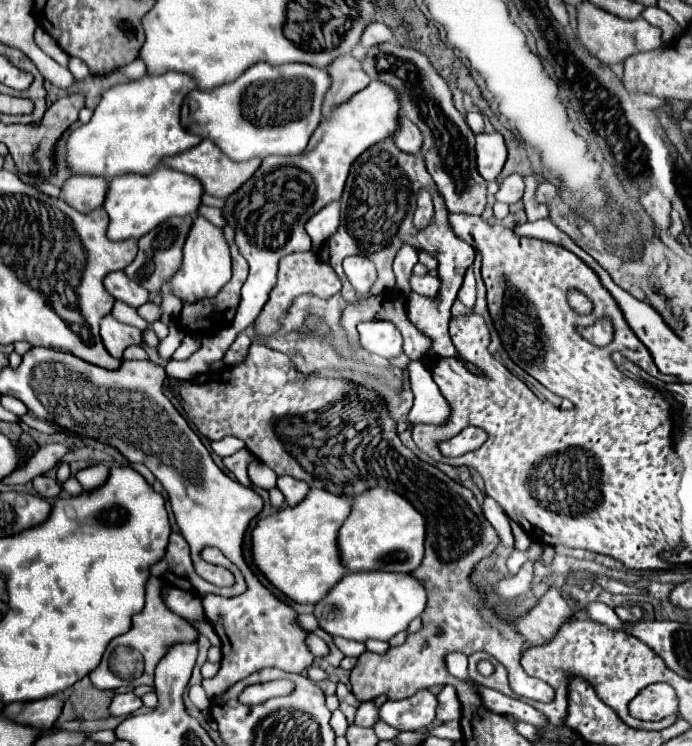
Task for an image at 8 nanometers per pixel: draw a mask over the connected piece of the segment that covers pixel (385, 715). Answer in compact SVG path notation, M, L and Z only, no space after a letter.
M419 690L415 696L391 702L387 700L379 712L381 720L397 730L421 730L435 720L437 696L429 690Z

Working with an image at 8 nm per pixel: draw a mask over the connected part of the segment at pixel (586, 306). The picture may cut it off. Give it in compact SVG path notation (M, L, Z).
M571 292L571 294L569 294L569 304L571 304L577 312L589 312L589 310L591 310L589 298L585 298L581 292Z

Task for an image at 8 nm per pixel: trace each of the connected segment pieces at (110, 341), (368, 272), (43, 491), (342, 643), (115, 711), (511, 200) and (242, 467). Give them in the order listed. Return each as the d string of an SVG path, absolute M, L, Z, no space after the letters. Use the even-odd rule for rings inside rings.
M107 314L101 320L101 338L103 338L103 344L105 344L107 352L113 358L123 360L125 348L129 348L133 344L135 346L141 344L141 330L133 328L133 326L127 326L127 324L115 320L111 314Z
M357 254L357 256L349 256L347 262L345 262L345 272L347 272L347 278L349 282L353 284L353 288L363 296L371 290L373 282L377 280L377 270L375 270L375 264L363 256L363 254Z
M37 476L37 478L33 480L33 488L39 492L39 496L49 498L49 500L51 500L51 498L57 498L59 492L61 492L59 482L53 480L53 478L49 478L49 476Z
M333 638L335 646L345 654L345 656L361 656L367 648L363 642L353 642L353 640L343 640L343 638Z
M127 692L127 694L117 694L111 702L111 716L129 716L133 712L137 712L139 708L143 706L141 698L135 696L133 692Z
M511 174L511 176L507 176L507 178L501 180L501 188L495 194L495 198L499 202L505 202L505 204L515 204L515 202L519 202L523 198L523 190L525 190L523 176Z
M241 448L239 452L223 458L223 464L235 474L235 478L237 478L239 484L251 486L251 480L249 480L249 474L247 474L247 466L249 466L251 460L253 460L253 454L247 448Z

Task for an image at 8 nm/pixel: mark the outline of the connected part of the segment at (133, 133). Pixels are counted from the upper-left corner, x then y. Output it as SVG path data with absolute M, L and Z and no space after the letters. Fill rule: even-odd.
M183 72L143 76L109 88L93 112L89 124L79 126L67 140L67 162L75 174L113 178L127 172L149 174L163 158L181 154L201 142L201 136L181 126L179 114L187 92L195 90L195 80Z

